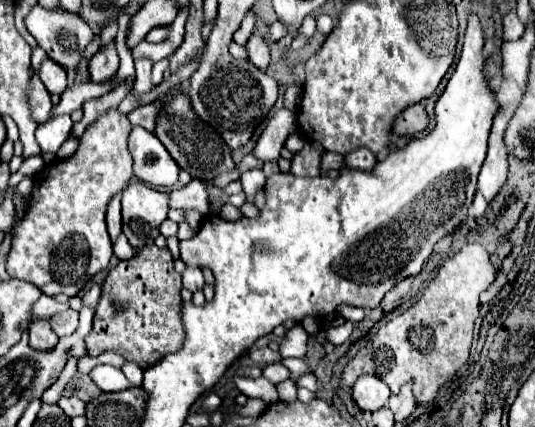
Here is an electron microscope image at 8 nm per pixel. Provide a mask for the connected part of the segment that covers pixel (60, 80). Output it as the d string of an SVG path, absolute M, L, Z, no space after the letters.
M44 60L38 74L40 74L40 80L44 82L44 86L50 94L62 94L68 86L66 70L62 66L58 66L56 62L52 62L52 60Z

